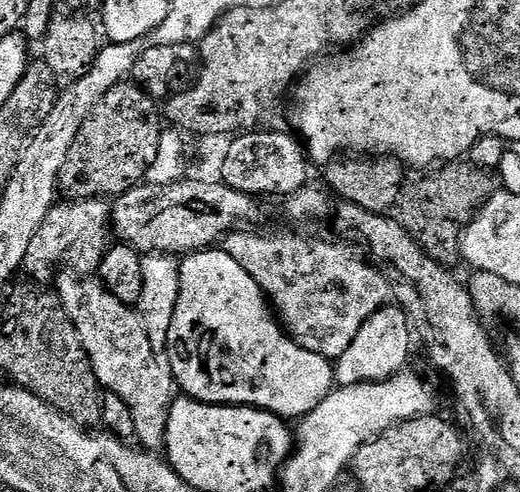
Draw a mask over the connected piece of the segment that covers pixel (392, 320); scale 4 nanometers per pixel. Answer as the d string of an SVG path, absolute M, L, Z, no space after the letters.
M392 303L385 305L374 315L370 315L370 319L366 319L362 331L358 331L354 343L350 343L350 351L343 353L335 362L335 380L340 385L361 385L371 381L388 381L401 372L407 366L404 364L407 363L408 356L412 353L412 325L408 322L407 316L409 317L409 314L403 308L397 307Z

